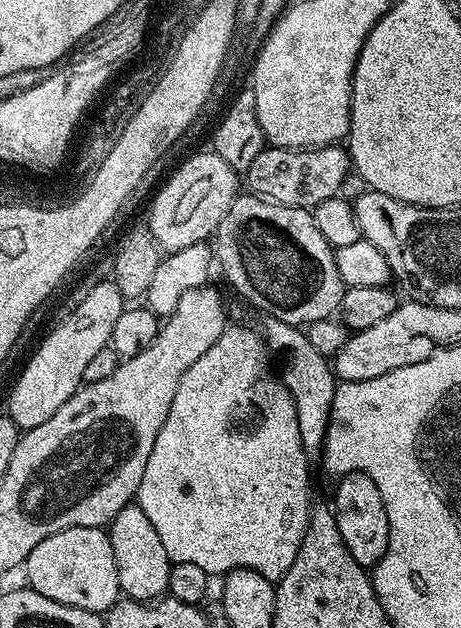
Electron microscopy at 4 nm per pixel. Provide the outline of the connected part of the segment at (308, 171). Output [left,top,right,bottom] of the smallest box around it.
[242,143,352,210]

